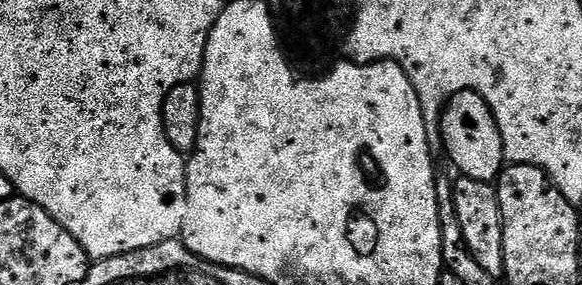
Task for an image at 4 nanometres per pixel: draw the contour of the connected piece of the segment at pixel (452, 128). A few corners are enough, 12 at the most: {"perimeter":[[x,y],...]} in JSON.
{"perimeter":[[477,92],[439,119],[462,177],[490,183],[505,165],[501,132]]}

